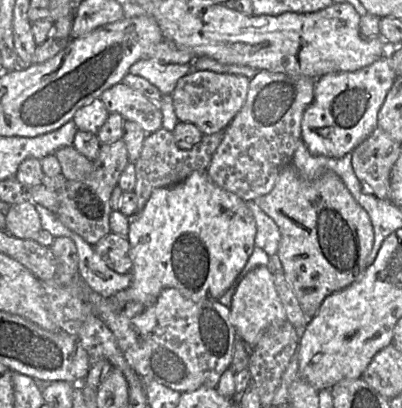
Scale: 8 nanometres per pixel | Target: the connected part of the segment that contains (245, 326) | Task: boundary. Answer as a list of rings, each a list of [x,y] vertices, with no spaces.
[[[267,266],[251,270],[241,281],[232,298],[230,319],[236,333],[247,344],[254,346],[260,336],[273,324],[287,320],[283,305],[276,291],[273,272]]]

